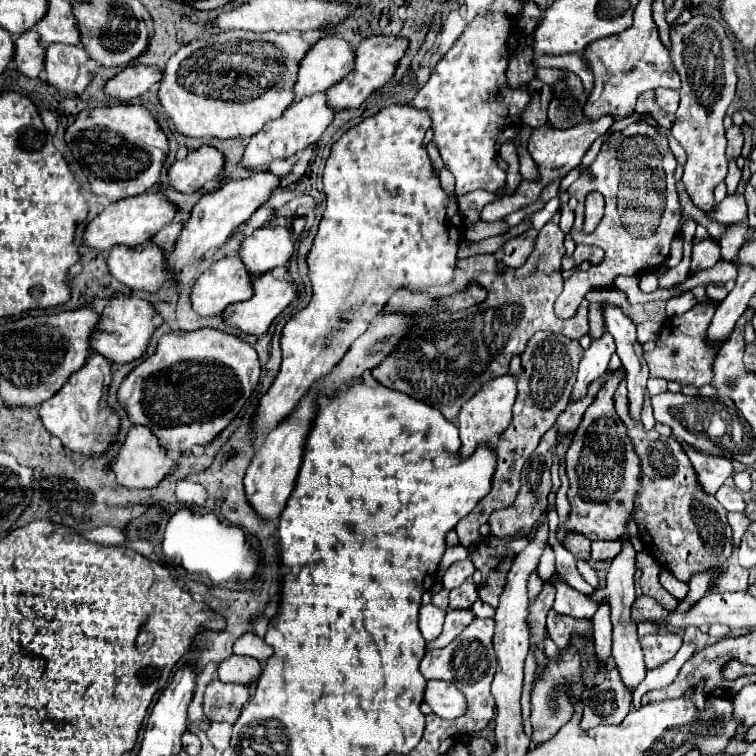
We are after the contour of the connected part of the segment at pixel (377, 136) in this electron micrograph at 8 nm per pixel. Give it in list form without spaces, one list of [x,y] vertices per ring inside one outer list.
[[[391,105],[349,129],[333,145],[323,171],[327,209],[307,257],[313,299],[303,311],[295,313],[283,329],[281,371],[269,393],[261,397],[253,419],[255,435],[271,431],[297,407],[309,387],[317,379],[323,379],[347,353],[351,343],[365,333],[371,319],[387,305],[389,297],[399,287],[405,285],[409,289],[423,289],[451,283],[465,221],[459,215],[457,197],[443,193],[439,179],[433,175],[429,155],[423,149],[423,137],[429,127],[429,113],[413,109],[411,105]]]

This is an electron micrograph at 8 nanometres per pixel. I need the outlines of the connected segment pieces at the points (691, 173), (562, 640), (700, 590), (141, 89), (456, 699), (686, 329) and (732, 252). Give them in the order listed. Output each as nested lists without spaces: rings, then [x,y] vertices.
[[[693,15],[687,25],[675,27],[671,31],[671,59],[675,63],[677,73],[681,75],[681,103],[675,113],[675,123],[671,127],[673,137],[687,151],[687,163],[683,173],[683,185],[687,189],[689,199],[701,211],[713,211],[717,207],[713,189],[727,175],[727,159],[725,159],[725,127],[723,117],[729,103],[735,97],[737,85],[737,55],[735,45],[727,37],[727,31],[719,19],[713,15]]]
[[[549,611],[547,615],[547,631],[549,637],[555,641],[555,645],[559,649],[569,647],[571,639],[581,635],[587,639],[593,639],[593,627],[591,627],[591,619],[583,621],[583,619],[573,619],[573,617],[565,617],[565,615],[557,615],[555,611]]]
[[[699,573],[699,575],[693,575],[691,581],[689,581],[689,593],[687,597],[679,603],[679,607],[675,611],[689,611],[689,607],[693,603],[697,603],[697,599],[705,597],[707,595],[707,585],[709,585],[709,579],[711,579],[713,573]]]
[[[131,65],[107,81],[105,95],[121,101],[137,99],[159,83],[161,75],[163,71],[155,65]]]
[[[429,681],[425,689],[425,703],[433,709],[441,719],[457,719],[467,711],[467,699],[453,687],[453,683],[445,681]]]
[[[691,309],[681,317],[669,319],[663,323],[663,329],[655,341],[655,349],[645,353],[645,361],[649,365],[651,377],[661,377],[667,381],[677,381],[681,385],[709,385],[713,379],[713,355],[721,347],[705,347],[705,331],[709,327],[709,319],[713,319],[715,309]]]
[[[746,222],[739,223],[739,225],[729,225],[725,230],[725,236],[719,245],[721,245],[721,259],[735,263],[737,261],[737,253],[745,243],[744,235],[747,233],[748,225]]]

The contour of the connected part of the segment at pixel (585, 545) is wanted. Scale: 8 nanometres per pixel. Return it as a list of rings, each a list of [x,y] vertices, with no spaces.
[[[567,535],[565,541],[563,541],[565,549],[569,549],[575,559],[589,559],[589,547],[591,547],[591,541],[583,535]]]

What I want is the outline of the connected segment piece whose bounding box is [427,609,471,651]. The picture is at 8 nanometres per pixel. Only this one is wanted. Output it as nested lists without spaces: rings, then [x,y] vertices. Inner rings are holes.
[[[455,609],[455,611],[447,611],[445,617],[445,625],[443,625],[443,633],[427,645],[427,649],[441,649],[445,645],[449,645],[467,625],[471,623],[471,611],[463,611],[463,609]]]

